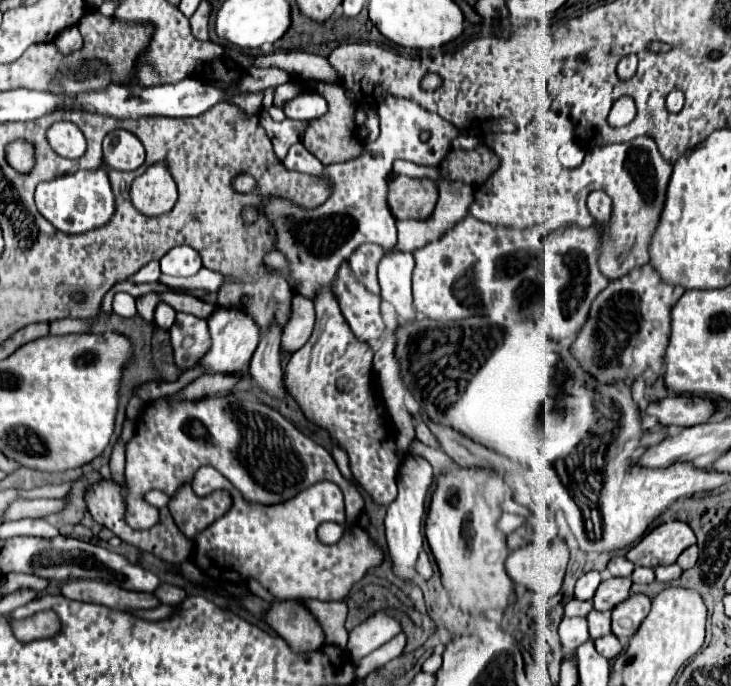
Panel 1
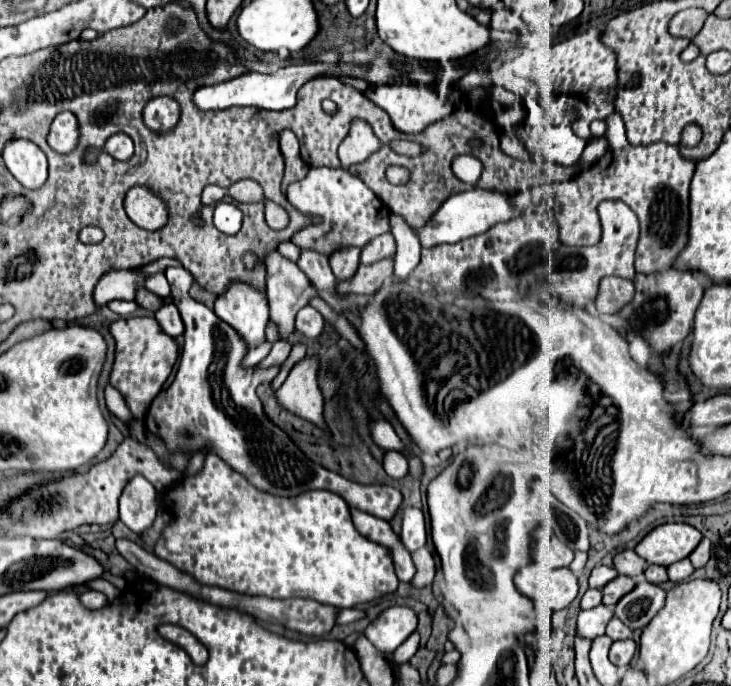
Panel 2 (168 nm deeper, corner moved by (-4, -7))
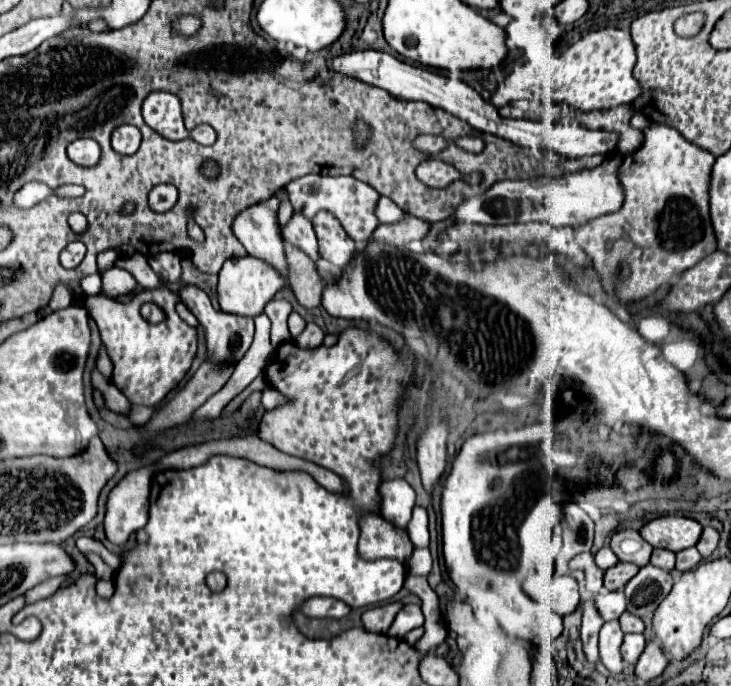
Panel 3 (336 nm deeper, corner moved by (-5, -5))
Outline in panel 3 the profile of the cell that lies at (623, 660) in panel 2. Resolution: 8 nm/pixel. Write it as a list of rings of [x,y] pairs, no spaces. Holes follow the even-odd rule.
[[[626,634],[624,642],[620,646],[620,654],[622,654],[624,662],[626,664],[636,664],[636,660],[640,658],[644,646],[646,646],[646,642],[644,642],[642,634]]]

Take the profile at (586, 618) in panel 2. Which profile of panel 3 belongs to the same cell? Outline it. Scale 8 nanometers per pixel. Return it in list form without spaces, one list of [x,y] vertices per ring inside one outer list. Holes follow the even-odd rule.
[[[616,590],[616,592],[600,592],[594,598],[594,606],[596,606],[598,614],[604,618],[604,622],[616,620],[626,610],[624,592],[622,590]]]

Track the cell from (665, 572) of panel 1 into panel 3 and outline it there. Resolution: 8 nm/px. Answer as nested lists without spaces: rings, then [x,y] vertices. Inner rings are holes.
[[[688,548],[688,550],[680,552],[680,554],[676,554],[676,570],[688,572],[688,570],[696,568],[696,566],[700,564],[700,560],[702,560],[702,558],[700,558],[698,550],[696,550],[696,548]]]

